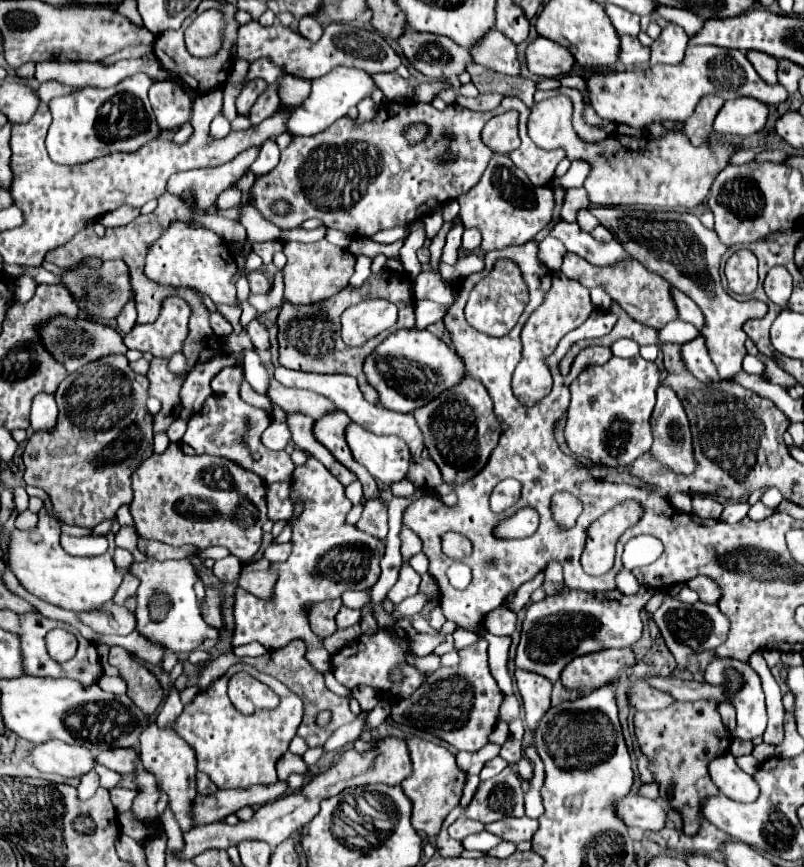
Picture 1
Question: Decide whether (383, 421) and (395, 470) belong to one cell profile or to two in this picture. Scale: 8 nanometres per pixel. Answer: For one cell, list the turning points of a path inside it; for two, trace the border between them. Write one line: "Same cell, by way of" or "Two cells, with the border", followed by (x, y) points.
Two cells, with the border (352, 421), (378, 435), (400, 436), (407, 443), (413, 460)

